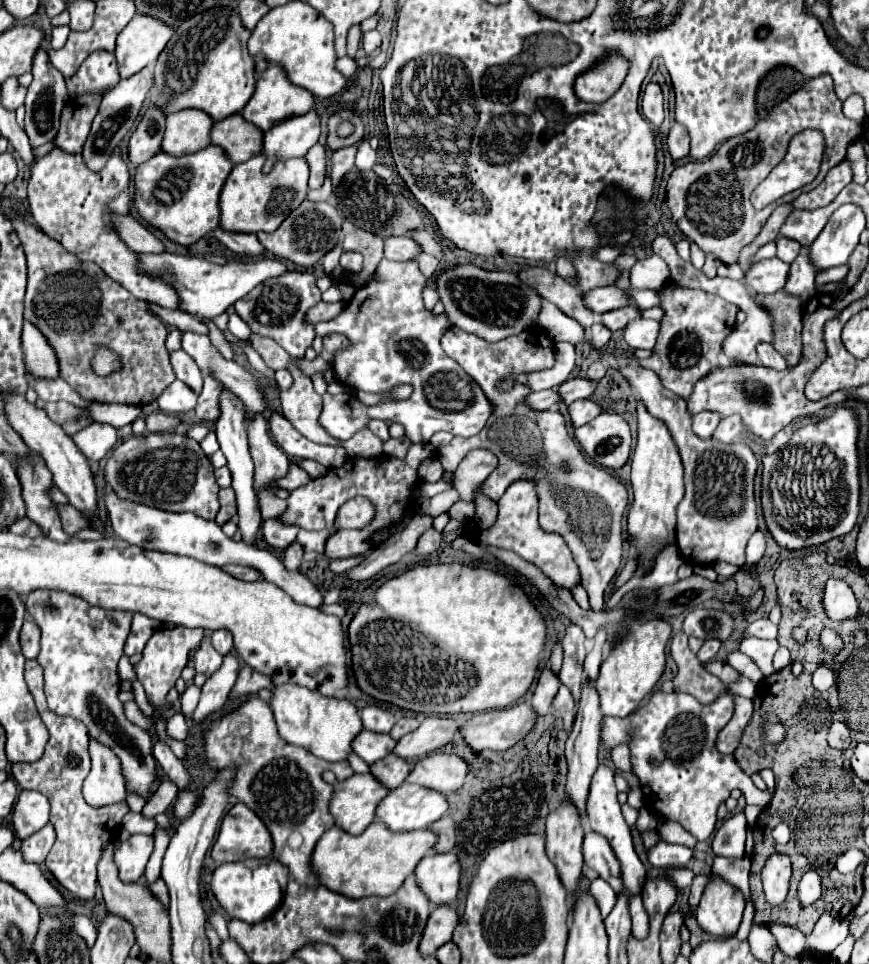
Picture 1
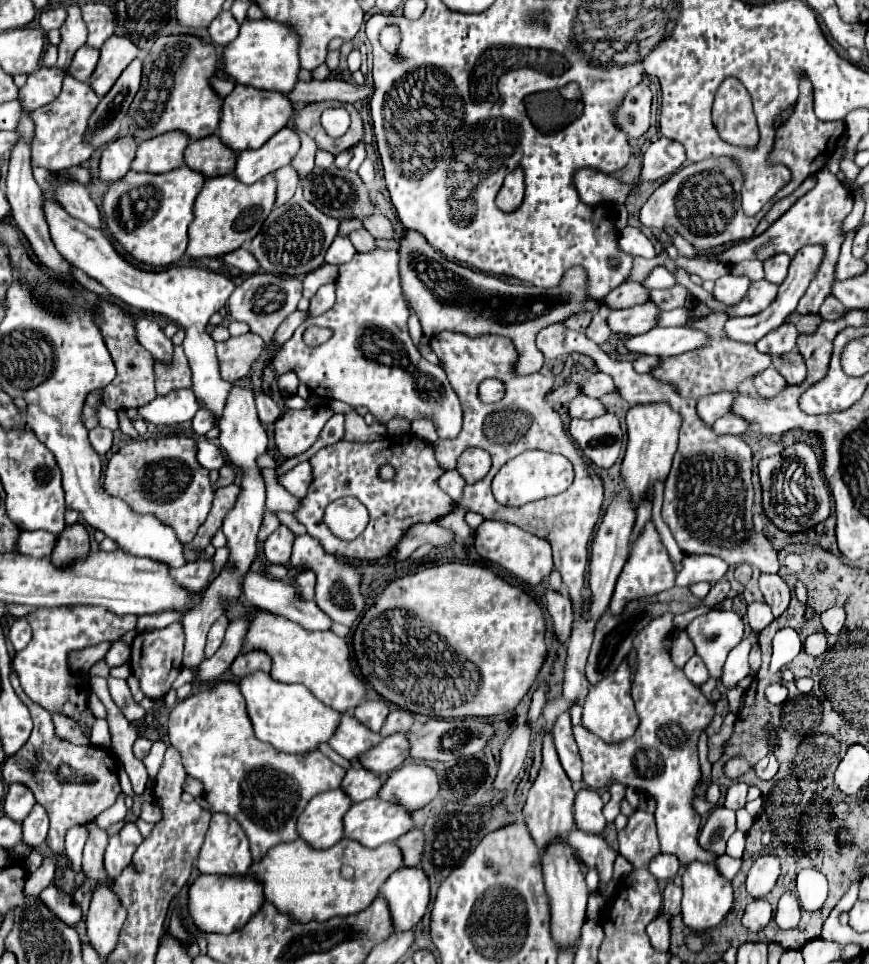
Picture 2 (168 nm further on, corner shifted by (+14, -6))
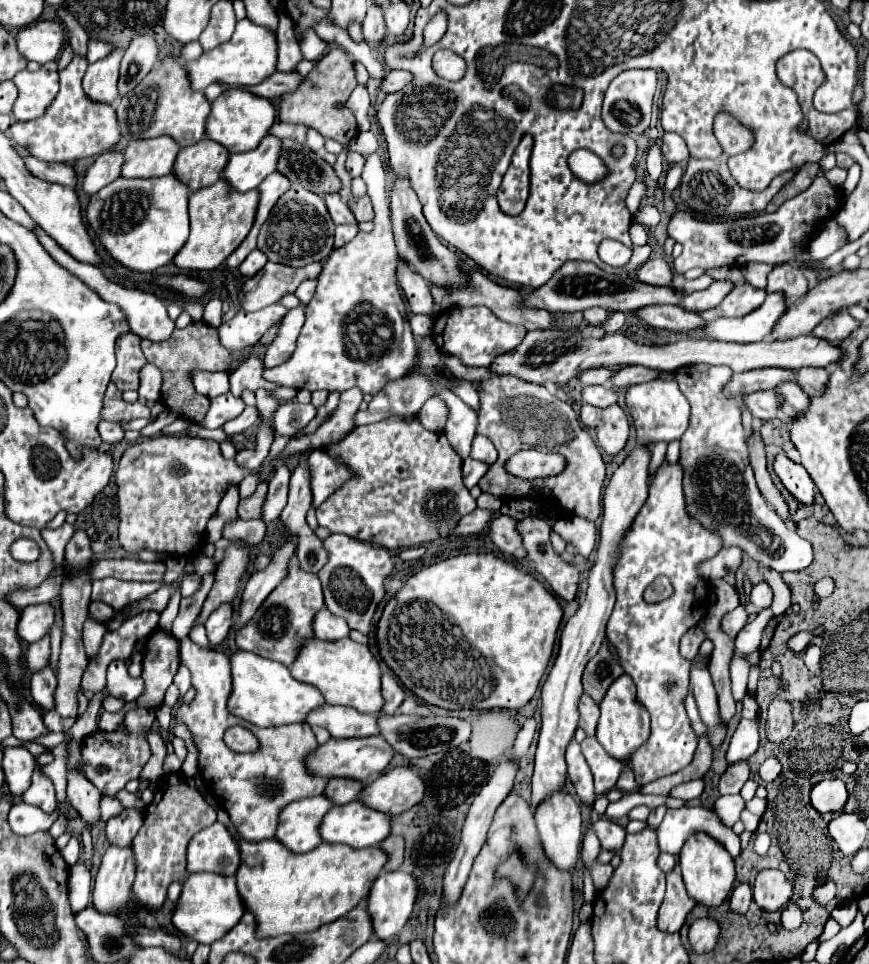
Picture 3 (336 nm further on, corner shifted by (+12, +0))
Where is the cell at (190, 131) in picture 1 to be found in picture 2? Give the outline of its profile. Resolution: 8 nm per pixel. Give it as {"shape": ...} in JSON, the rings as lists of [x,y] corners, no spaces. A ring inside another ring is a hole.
{"shape":[[[180,131],[148,139],[138,145],[136,157],[132,161],[132,171],[160,175],[172,171],[174,167],[182,167],[186,145],[188,137],[182,135]]]}

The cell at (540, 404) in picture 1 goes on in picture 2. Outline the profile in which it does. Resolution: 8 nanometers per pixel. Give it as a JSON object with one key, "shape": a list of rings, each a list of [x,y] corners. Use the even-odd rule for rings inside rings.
{"shape":[[[564,383],[548,395],[548,401],[552,405],[564,405],[564,403],[570,403],[570,399],[578,397],[580,393],[582,393],[582,387],[578,383]]]}

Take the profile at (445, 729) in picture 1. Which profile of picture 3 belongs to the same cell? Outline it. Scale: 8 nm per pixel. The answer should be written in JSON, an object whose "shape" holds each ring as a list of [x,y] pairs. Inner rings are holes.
{"shape":[[[362,737],[362,739],[330,739],[328,745],[320,745],[316,755],[310,755],[308,769],[322,777],[350,777],[358,781],[368,781],[370,773],[382,773],[394,757],[392,745],[384,737]]]}

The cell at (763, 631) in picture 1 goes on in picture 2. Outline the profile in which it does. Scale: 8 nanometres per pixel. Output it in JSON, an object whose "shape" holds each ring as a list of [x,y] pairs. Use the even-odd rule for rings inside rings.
{"shape":[[[764,601],[748,603],[748,613],[746,613],[746,617],[748,617],[750,627],[752,627],[752,629],[758,629],[758,631],[762,631],[762,629],[774,619],[772,609],[770,609],[768,603],[764,603]]]}

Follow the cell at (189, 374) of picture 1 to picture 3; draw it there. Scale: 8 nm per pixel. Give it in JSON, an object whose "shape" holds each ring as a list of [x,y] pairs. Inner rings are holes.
{"shape":[[[36,225],[36,231],[34,235],[38,237],[38,241],[44,245],[44,249],[50,253],[50,257],[56,259],[56,263],[60,263],[64,269],[68,269],[70,273],[74,273],[76,277],[80,277],[90,289],[94,289],[104,301],[108,303],[114,303],[120,307],[120,311],[126,315],[126,321],[132,329],[132,333],[140,335],[142,339],[150,339],[150,341],[166,341],[170,339],[172,331],[174,331],[174,321],[168,317],[166,313],[166,303],[162,299],[158,299],[156,295],[152,293],[146,293],[146,291],[140,291],[140,289],[128,289],[128,287],[122,287],[114,281],[110,281],[102,271],[100,267],[94,267],[94,265],[88,265],[88,263],[82,263],[82,261],[76,261],[72,259],[72,255],[64,253],[64,249],[60,249],[60,245],[56,245],[56,241],[52,241],[52,237],[48,237],[48,233],[44,233],[44,229],[40,229]]]}

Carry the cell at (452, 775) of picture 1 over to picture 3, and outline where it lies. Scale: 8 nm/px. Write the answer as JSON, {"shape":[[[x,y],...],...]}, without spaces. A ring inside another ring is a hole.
{"shape":[[[396,767],[384,771],[374,783],[368,783],[360,793],[360,801],[372,809],[398,815],[418,805],[424,799],[424,789],[424,781],[414,769]]]}

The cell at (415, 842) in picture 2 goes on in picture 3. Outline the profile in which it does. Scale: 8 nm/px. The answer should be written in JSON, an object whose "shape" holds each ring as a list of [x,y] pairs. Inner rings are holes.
{"shape":[[[390,835],[388,839],[382,841],[382,847],[384,847],[384,851],[386,851],[388,857],[390,857],[386,869],[388,869],[388,871],[400,869],[400,865],[404,863],[404,837],[400,837],[400,835]]]}

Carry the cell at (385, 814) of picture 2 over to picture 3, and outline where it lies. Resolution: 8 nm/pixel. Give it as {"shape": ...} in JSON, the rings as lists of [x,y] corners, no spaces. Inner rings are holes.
{"shape":[[[362,801],[334,807],[320,825],[322,841],[344,843],[354,849],[380,845],[392,831],[392,817],[370,809]]]}

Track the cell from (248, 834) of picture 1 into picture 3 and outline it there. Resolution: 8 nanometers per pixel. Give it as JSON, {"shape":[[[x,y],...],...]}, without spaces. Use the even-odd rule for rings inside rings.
{"shape":[[[220,821],[202,829],[188,845],[188,871],[234,875],[240,865],[240,845]]]}

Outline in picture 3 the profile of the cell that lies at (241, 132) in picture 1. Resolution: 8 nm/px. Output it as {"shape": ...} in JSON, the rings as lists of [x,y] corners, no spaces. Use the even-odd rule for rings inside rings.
{"shape":[[[206,137],[196,145],[188,145],[180,149],[174,165],[174,173],[176,177],[184,179],[184,183],[190,185],[190,191],[196,191],[214,185],[222,177],[228,159],[230,159],[230,151]]]}

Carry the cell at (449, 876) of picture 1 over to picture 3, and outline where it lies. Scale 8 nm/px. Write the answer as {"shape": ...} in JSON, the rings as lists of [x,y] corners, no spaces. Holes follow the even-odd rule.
{"shape":[[[382,871],[368,897],[374,935],[382,941],[396,937],[410,919],[418,899],[418,879],[404,871]]]}

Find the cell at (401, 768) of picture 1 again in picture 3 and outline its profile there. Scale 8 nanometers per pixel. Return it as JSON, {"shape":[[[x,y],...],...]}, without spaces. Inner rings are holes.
{"shape":[[[336,777],[336,779],[332,779],[326,785],[324,795],[330,797],[336,805],[344,805],[344,803],[350,803],[350,801],[358,799],[362,789],[364,789],[364,783],[362,781],[348,779],[348,777]]]}

